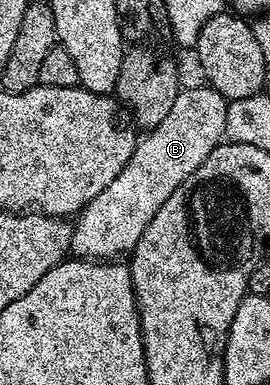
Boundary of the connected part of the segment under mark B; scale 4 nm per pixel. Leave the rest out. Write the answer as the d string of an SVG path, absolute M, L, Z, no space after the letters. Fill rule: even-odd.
M180 88L173 108L157 127L146 130L138 138L133 155L121 175L83 208L74 218L71 230L71 253L79 259L119 259L130 254L145 235L145 227L153 223L153 215L161 211L165 199L209 159L209 155L226 138L225 117L228 100L216 89Z

